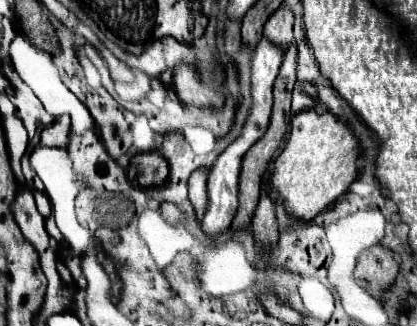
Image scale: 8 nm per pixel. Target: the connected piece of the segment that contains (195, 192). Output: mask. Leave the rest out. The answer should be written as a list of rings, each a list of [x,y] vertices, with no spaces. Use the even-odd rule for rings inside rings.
[[[199,169],[189,177],[189,199],[191,199],[199,219],[203,217],[205,207],[207,207],[207,191],[205,191],[207,173],[209,173],[209,169]]]

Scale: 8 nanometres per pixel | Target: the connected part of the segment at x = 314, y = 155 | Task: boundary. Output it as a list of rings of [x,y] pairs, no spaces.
[[[301,111],[291,119],[289,141],[277,155],[269,181],[273,191],[283,197],[283,205],[289,215],[311,221],[323,209],[333,205],[357,179],[357,157],[359,141],[353,131],[339,121],[339,117],[331,111]]]

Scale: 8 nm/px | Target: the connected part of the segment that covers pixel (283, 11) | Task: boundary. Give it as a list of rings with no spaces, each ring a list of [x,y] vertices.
[[[281,3],[267,19],[265,35],[287,51],[287,45],[293,41],[293,11],[285,3]]]

